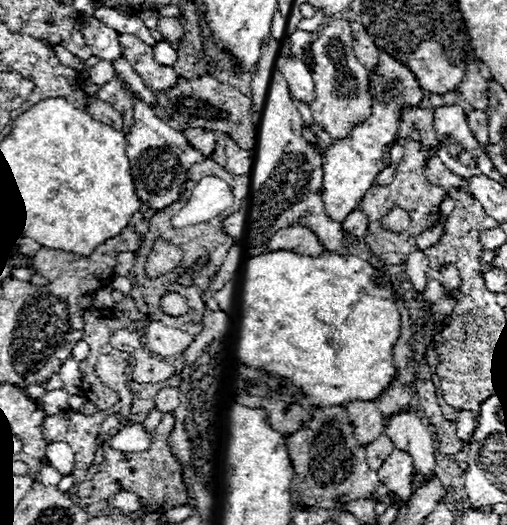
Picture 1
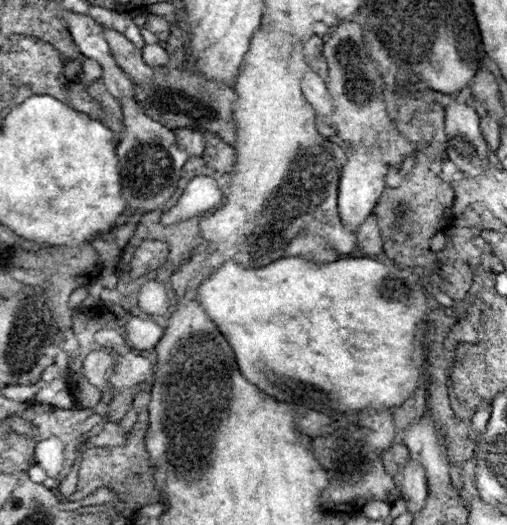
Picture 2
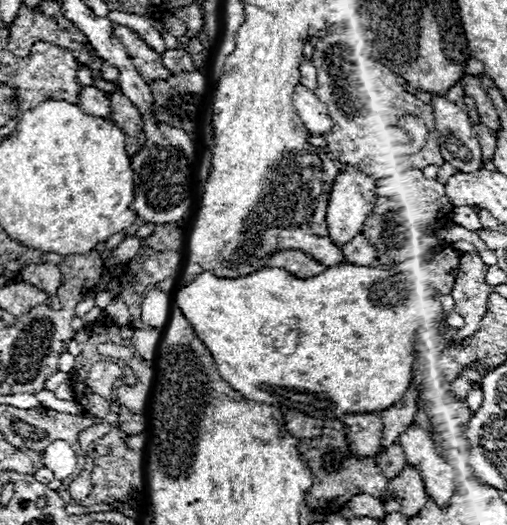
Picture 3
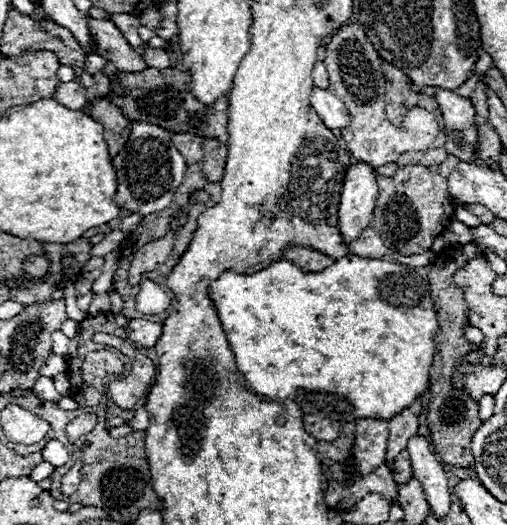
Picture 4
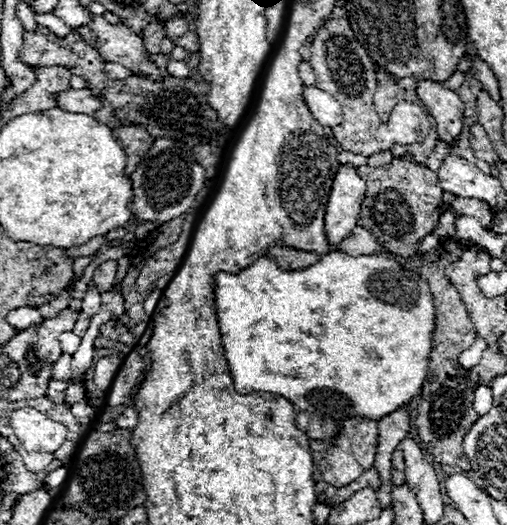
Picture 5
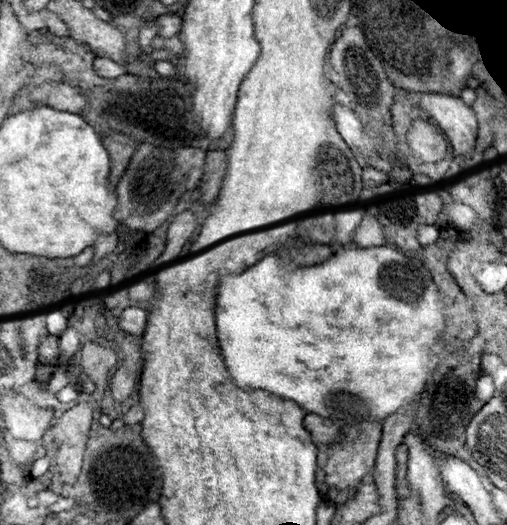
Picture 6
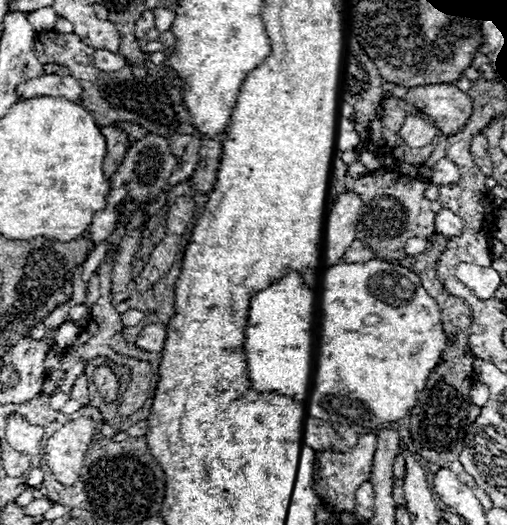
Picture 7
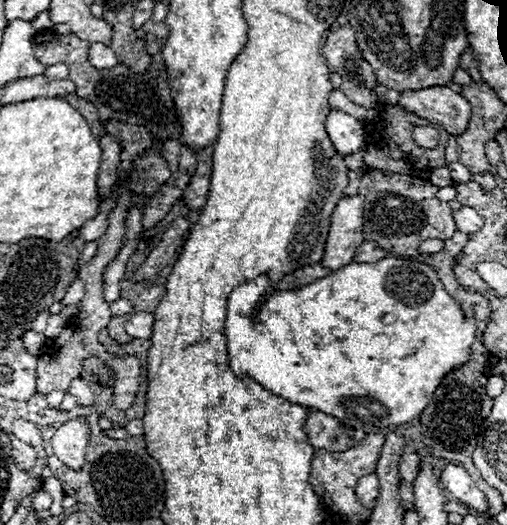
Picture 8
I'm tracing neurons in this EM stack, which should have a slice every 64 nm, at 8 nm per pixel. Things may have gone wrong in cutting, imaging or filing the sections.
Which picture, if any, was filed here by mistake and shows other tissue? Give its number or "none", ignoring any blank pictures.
none

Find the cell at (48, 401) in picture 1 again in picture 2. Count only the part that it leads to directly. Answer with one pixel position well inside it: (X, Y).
(45, 397)

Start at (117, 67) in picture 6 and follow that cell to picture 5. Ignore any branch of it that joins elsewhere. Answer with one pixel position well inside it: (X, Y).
(116, 71)

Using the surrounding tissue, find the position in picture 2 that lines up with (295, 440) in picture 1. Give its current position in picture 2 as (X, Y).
(315, 444)

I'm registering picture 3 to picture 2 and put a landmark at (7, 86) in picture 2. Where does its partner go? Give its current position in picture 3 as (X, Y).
(21, 90)

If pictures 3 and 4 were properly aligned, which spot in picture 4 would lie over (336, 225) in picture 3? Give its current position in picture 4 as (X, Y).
(347, 213)

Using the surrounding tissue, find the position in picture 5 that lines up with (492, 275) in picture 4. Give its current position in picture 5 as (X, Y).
(486, 273)

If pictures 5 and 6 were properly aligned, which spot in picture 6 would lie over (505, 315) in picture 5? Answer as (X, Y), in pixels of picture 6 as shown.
(505, 309)

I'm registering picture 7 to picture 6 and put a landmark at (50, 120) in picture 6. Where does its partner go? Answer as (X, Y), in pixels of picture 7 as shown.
(52, 110)

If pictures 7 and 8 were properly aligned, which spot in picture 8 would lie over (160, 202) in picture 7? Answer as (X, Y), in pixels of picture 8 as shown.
(159, 213)

